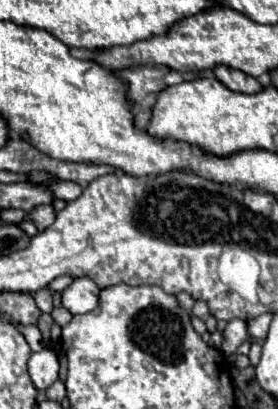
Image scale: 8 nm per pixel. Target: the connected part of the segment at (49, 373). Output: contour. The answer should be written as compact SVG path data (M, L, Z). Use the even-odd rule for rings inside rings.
M39 350L29 358L29 374L37 390L47 390L59 376L59 362L53 350Z

